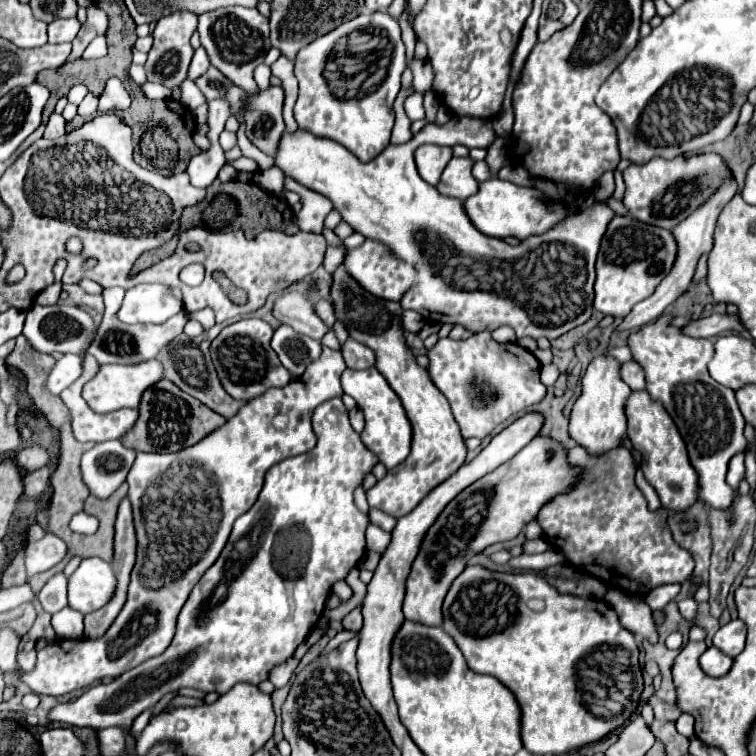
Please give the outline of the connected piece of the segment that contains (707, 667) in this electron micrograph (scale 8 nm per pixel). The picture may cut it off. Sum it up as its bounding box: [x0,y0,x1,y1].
[700,646,732,676]

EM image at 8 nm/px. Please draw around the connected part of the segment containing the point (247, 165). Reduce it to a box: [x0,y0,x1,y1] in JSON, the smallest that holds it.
[228,157,259,173]

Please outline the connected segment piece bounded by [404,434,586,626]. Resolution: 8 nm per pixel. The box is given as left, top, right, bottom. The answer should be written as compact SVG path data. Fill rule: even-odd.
M540 434L512 460L464 488L464 492L444 508L440 520L436 520L424 538L414 562L416 566L412 566L408 576L404 598L406 620L424 626L442 626L442 602L454 578L464 570L464 556L470 558L490 544L516 538L528 522L538 518L544 504L560 494L576 490L576 482L582 480L584 472L582 466L568 462L568 448L562 442Z

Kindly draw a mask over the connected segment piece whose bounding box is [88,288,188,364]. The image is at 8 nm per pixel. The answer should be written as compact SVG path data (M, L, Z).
M108 288L104 290L104 304L106 304L106 312L100 324L100 332L96 334L96 340L92 342L92 348L88 350L100 364L140 364L146 360L152 360L158 356L158 352L162 348L166 348L176 336L182 334L184 324L188 322L188 312L180 312L176 316L172 316L170 320L166 320L164 324L158 326L148 326L148 324L124 324L116 318L116 312L122 304L124 292L118 288Z

